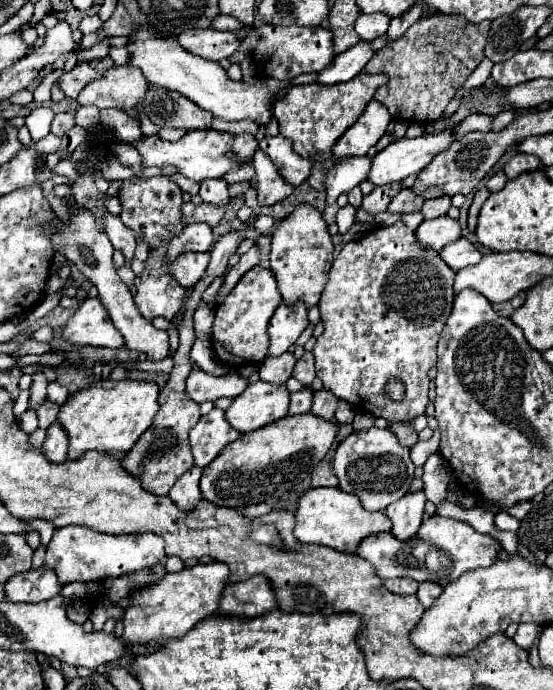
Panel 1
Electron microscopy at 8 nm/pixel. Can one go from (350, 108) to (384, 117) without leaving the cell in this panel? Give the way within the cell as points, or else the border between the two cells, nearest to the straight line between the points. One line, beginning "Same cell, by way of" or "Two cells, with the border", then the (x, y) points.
Two cells, with the border (332, 154), (334, 143), (348, 130), (348, 127), (351, 127), (358, 120), (366, 105), (374, 98)

